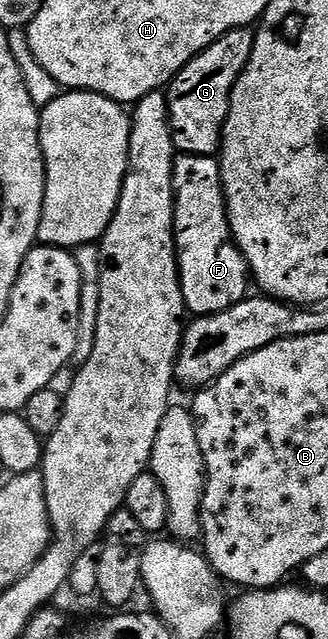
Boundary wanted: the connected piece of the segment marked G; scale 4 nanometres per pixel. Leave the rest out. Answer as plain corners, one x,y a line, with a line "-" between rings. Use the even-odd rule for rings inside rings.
242,26
225,32
209,48
205,48
185,68
181,68
166,91
171,117
173,144
179,154
215,156
223,144
223,129
231,107
231,93
253,56
255,30

